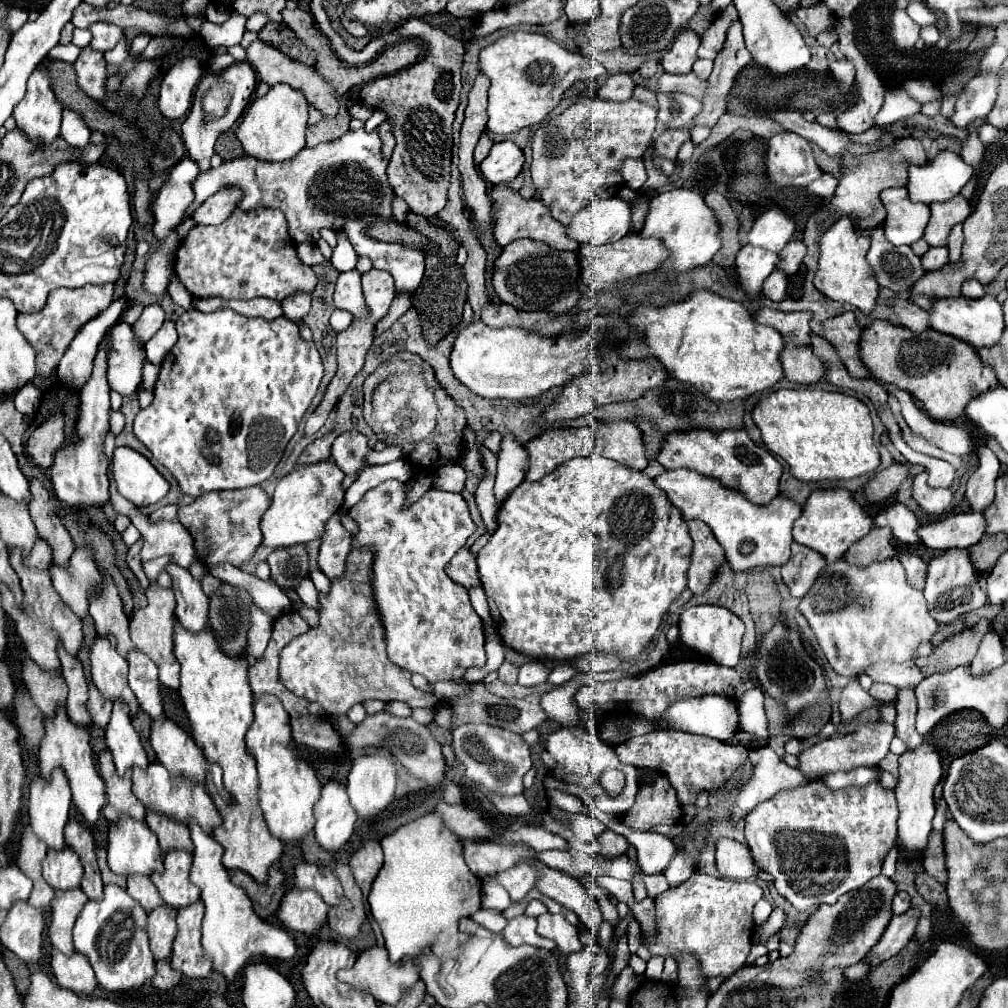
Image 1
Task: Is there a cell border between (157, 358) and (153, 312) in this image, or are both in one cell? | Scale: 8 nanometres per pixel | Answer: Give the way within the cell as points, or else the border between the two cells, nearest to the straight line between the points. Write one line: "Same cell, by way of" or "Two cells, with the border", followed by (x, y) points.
Two cells, with the border (143, 349), (145, 348), (145, 343), (161, 329), (166, 320)

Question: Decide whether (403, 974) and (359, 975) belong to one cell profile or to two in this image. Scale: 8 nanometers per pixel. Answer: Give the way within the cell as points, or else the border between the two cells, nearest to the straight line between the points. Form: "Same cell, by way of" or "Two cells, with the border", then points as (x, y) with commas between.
Same cell, by way of (381, 977)

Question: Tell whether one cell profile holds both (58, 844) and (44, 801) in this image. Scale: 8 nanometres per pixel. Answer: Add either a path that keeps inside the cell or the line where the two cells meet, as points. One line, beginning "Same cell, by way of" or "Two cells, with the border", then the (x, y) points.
Same cell, by way of (46, 827)

